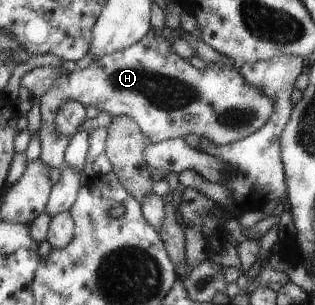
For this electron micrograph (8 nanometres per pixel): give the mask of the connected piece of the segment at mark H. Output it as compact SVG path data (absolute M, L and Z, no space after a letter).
M150 28L139 41L126 49L115 51L99 59L94 59L87 67L78 71L73 69L71 73L63 73L49 89L48 94L40 98L42 104L42 130L40 141L42 143L41 159L51 168L64 167L64 151L68 145L59 131L57 131L56 117L64 101L77 101L83 106L93 105L99 112L105 112L109 116L127 115L133 119L143 135L151 142L172 139L173 137L185 138L188 134L197 137L205 137L216 145L224 145L244 139L259 130L273 113L273 100L265 97L257 87L251 87L245 83L245 79L239 75L237 66L233 63L211 63L205 69L195 69L189 61L181 59L171 51L171 45L175 42L171 38L156 36L155 29Z

